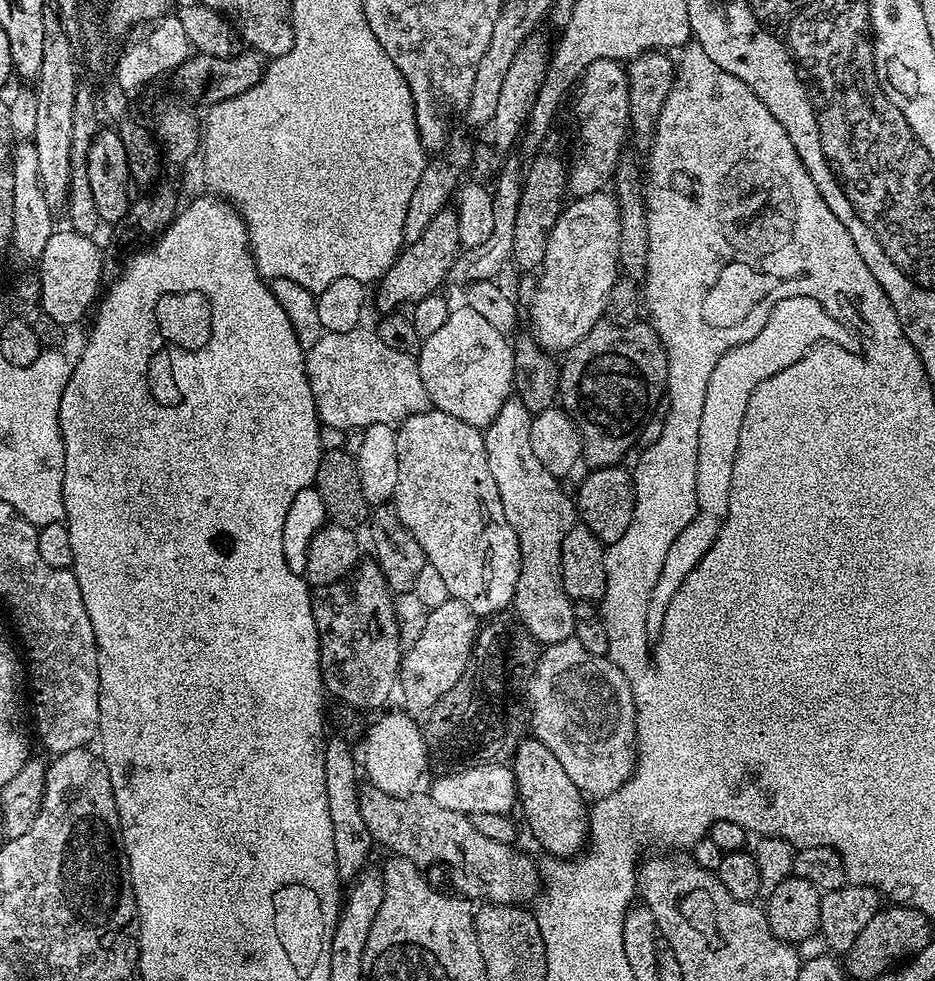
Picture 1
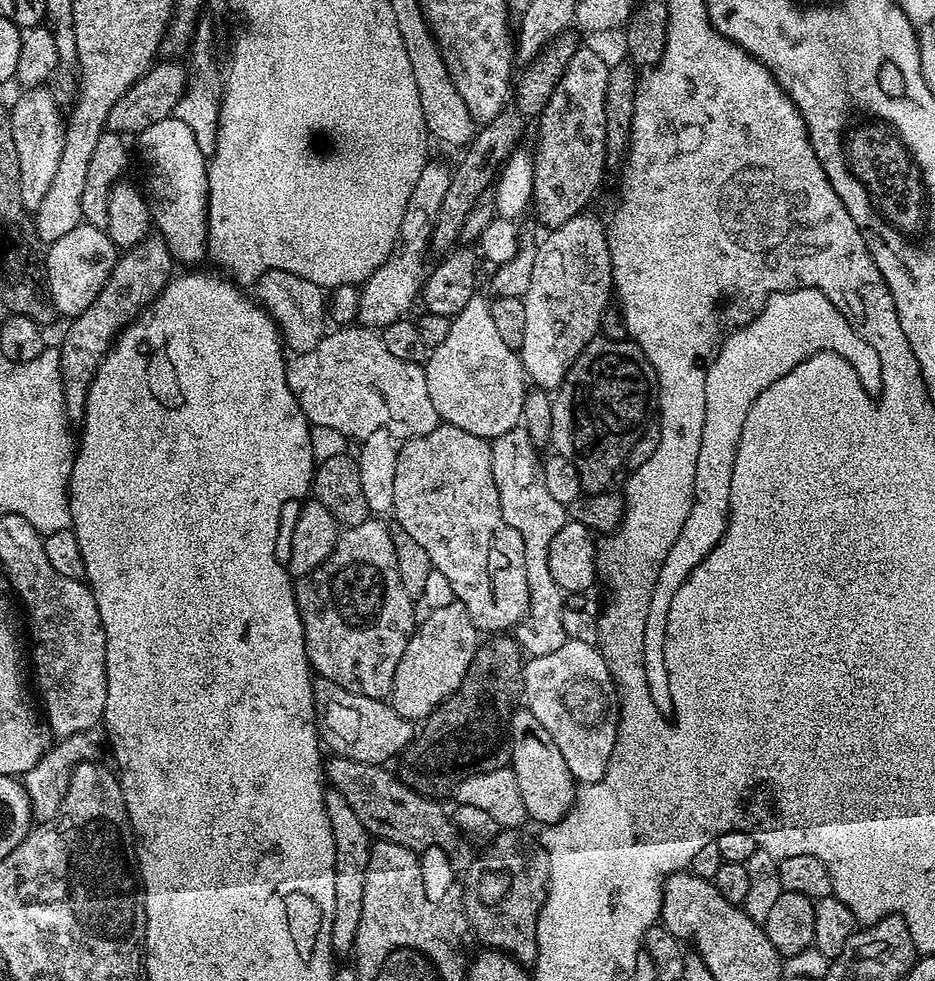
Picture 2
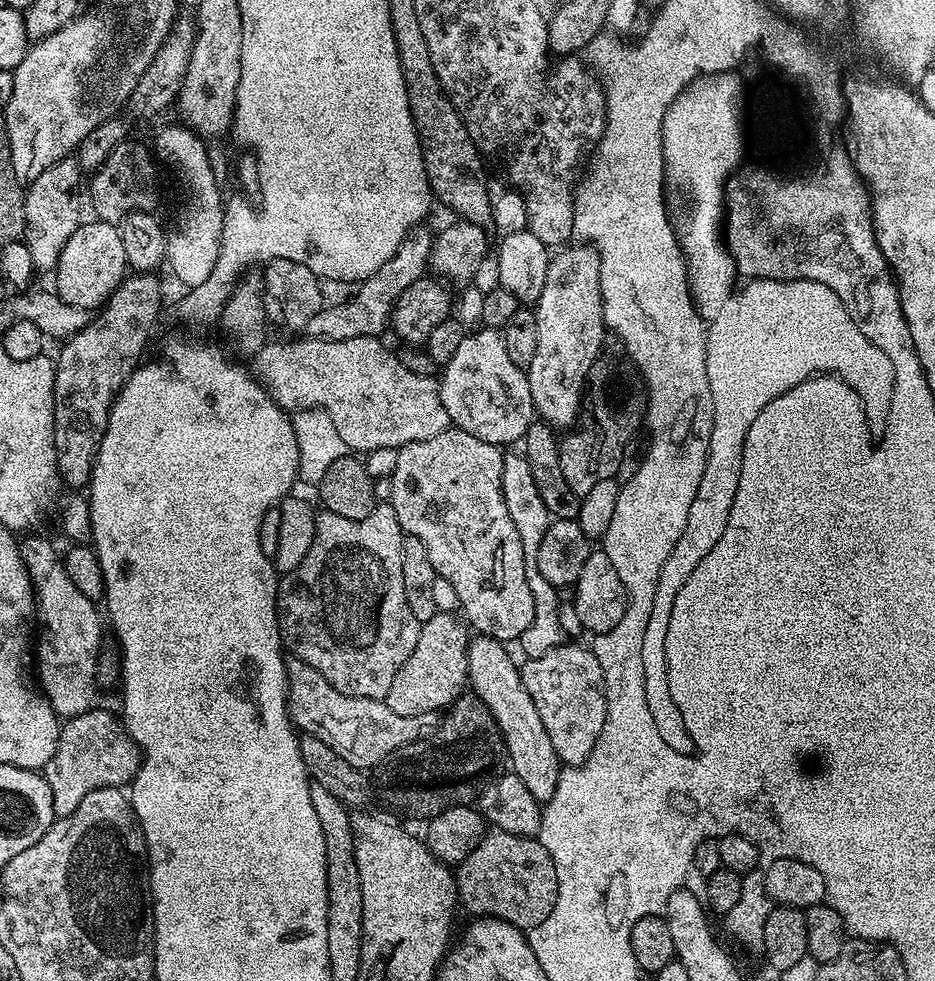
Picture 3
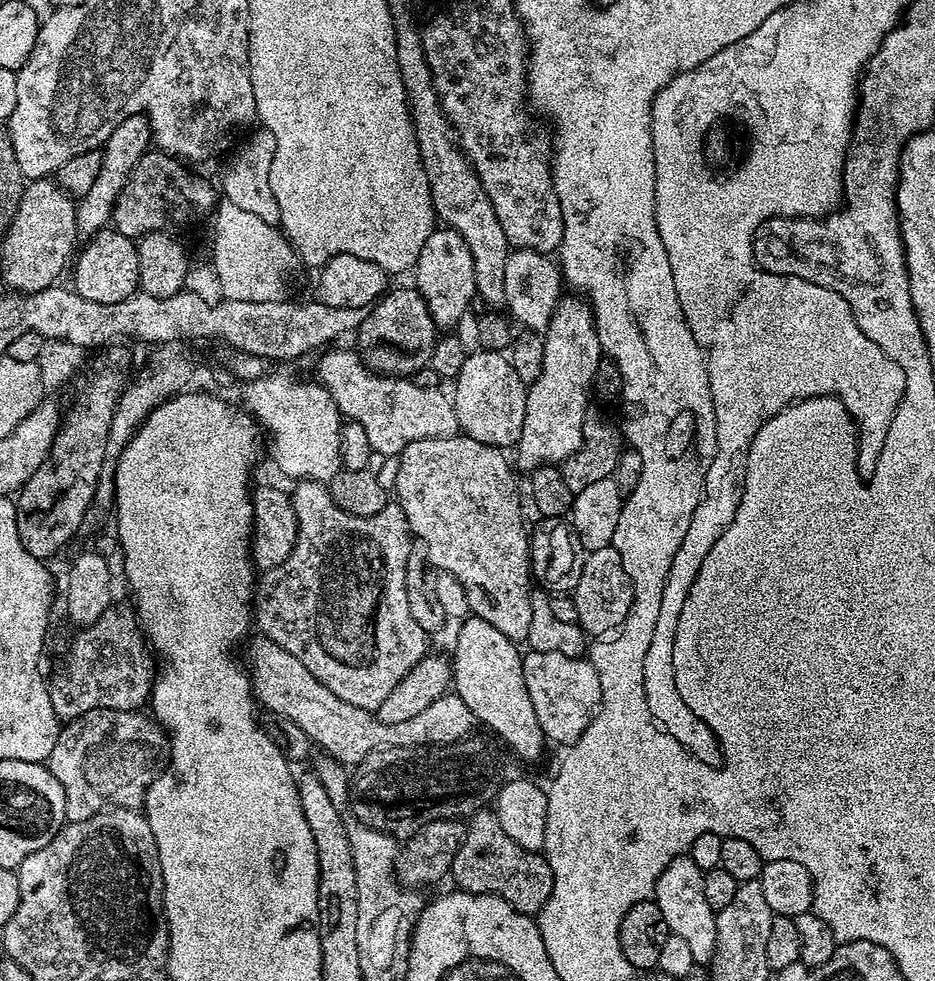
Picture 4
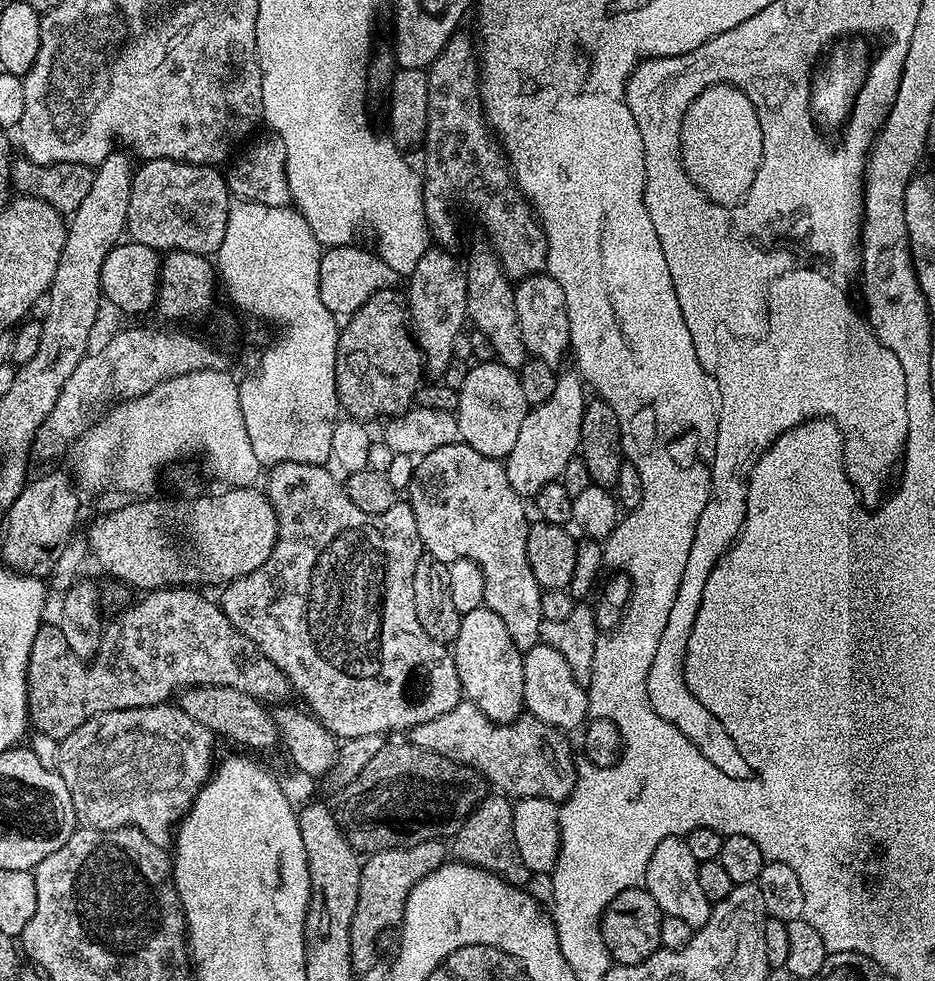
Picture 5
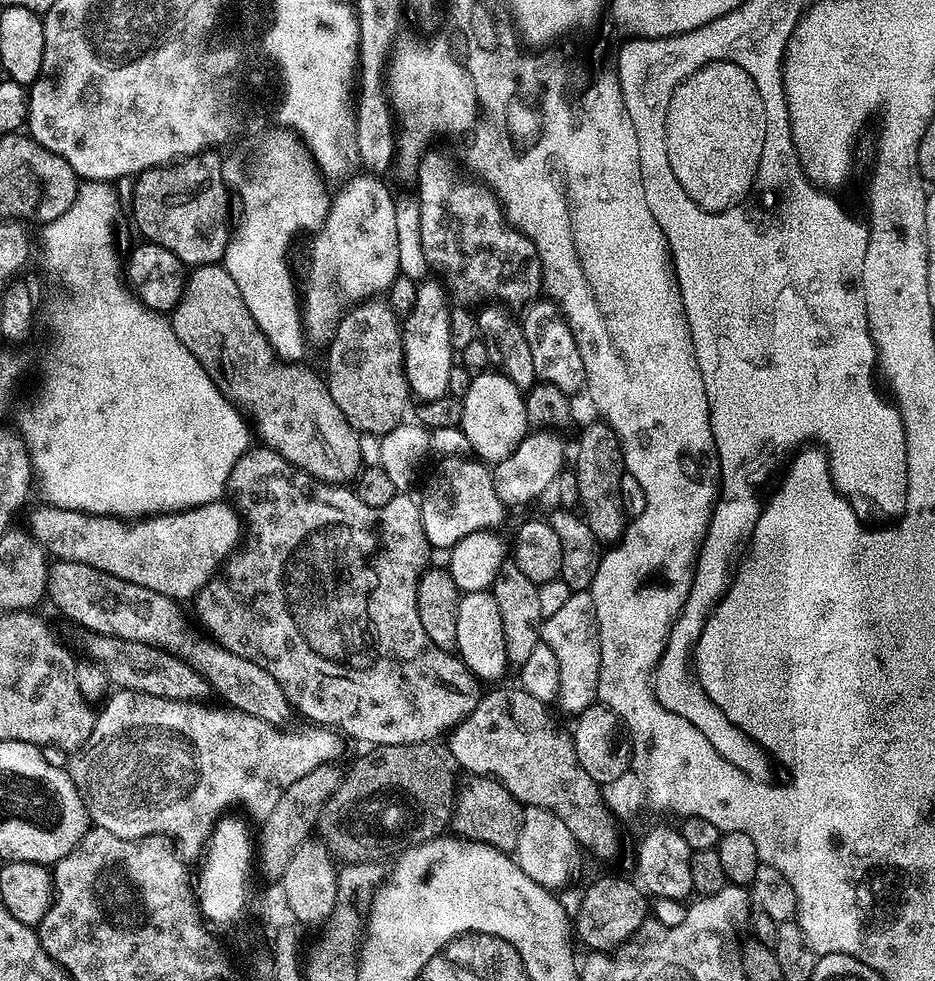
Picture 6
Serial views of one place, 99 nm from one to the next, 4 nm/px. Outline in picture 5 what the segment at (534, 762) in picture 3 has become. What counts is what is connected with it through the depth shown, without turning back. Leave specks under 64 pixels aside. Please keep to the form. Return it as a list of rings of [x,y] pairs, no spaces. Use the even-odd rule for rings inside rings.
[[[489,608],[463,613],[454,645],[460,691],[486,718],[509,724],[525,711],[524,653],[510,638],[502,618]]]

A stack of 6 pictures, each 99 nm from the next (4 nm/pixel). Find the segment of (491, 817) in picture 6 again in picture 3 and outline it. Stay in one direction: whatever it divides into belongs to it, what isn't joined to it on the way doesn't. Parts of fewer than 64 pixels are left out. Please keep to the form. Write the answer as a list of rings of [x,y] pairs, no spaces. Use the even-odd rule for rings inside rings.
[[[493,827],[491,830],[485,831],[482,842],[478,842],[478,846],[474,846],[474,850],[470,850],[470,854],[458,865],[454,872],[456,878],[456,895],[459,903],[471,915],[476,918],[493,916],[495,920],[505,920],[510,922],[515,928],[521,930],[531,930],[535,924],[540,924],[550,914],[550,910],[554,910],[554,902],[558,898],[558,870],[554,870],[554,858],[550,858],[550,854],[546,850],[546,846],[540,844],[539,839],[531,836],[519,836],[518,834],[510,834],[506,830]]]

